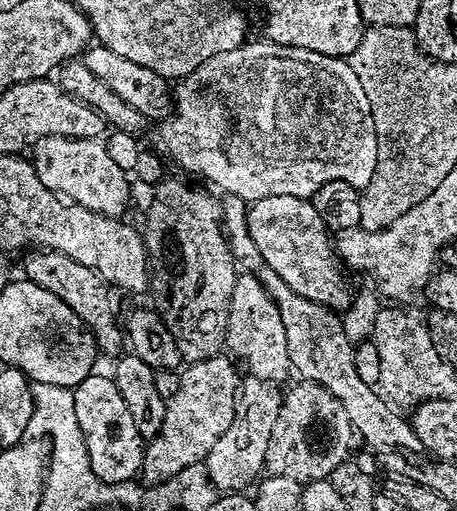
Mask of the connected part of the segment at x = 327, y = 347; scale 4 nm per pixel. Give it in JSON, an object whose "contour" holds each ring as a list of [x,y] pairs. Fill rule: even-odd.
{"contour":[[[222,192],[218,198],[221,209],[222,226],[226,233],[229,251],[232,253],[233,265],[240,272],[259,280],[264,291],[272,297],[280,311],[283,329],[286,334],[287,355],[290,368],[306,382],[323,385],[347,410],[349,423],[354,432],[376,449],[398,449],[407,453],[422,450],[418,435],[412,424],[399,415],[400,412],[378,391],[369,387],[358,376],[353,357],[352,344],[345,337],[341,317],[329,307],[307,301],[299,297],[263,261],[258,246],[251,240],[248,223],[248,206],[245,200],[235,194]]]}

